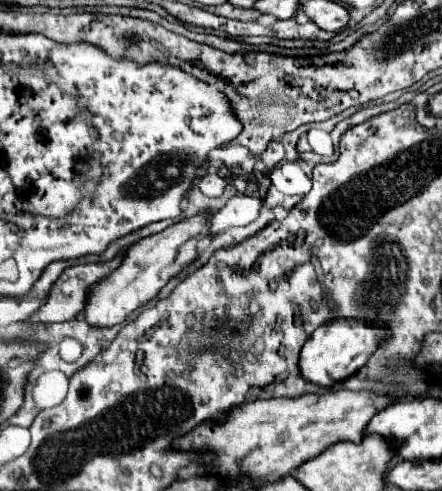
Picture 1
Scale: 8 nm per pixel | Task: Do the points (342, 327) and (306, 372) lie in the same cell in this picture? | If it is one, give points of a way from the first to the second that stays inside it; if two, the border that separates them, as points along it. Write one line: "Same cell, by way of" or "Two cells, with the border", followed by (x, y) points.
Same cell, by way of (316, 366)

